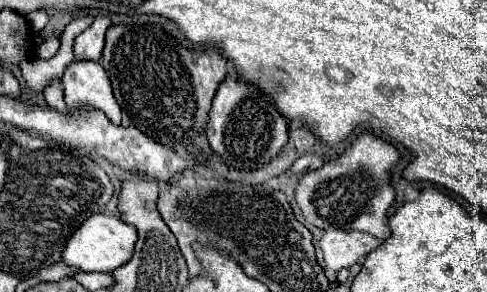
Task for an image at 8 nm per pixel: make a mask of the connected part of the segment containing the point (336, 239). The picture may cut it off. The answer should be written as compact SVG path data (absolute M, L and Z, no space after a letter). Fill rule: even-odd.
M329 228L323 232L321 250L327 266L339 272L341 268L351 268L353 264L357 264L361 258L365 258L375 248L379 248L379 244L383 242L385 240L365 232L357 232L357 230L345 232L345 230Z

